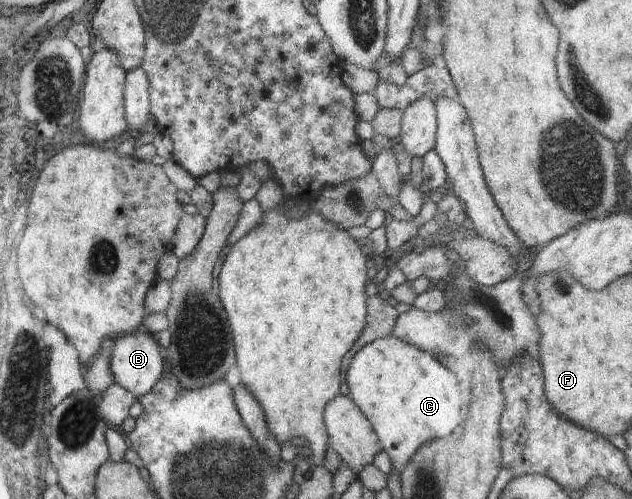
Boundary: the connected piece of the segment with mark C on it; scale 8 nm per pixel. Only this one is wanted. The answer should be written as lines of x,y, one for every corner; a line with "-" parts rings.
397,337
377,339
365,345
361,351
357,351
347,371
347,381
350,399
371,423
382,451
387,453
393,465
392,468
399,475
401,475
401,469
405,469
405,465
409,463
409,459
417,453
417,447
421,447
425,441
445,439
453,435
453,431
462,421
460,391
453,373
437,361
435,356

